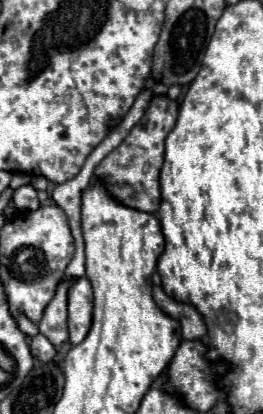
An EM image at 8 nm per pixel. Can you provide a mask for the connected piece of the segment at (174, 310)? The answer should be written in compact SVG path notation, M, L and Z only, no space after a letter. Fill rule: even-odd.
M154 286L152 288L152 296L154 296L154 302L156 306L168 314L170 318L178 320L180 326L182 326L182 338L184 340L198 340L198 338L204 338L206 336L206 326L204 326L204 320L202 316L196 312L196 308L190 310L188 304L178 304L174 302L172 298L168 298L164 294L164 290L160 286Z

